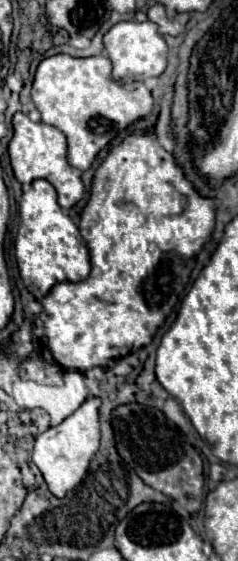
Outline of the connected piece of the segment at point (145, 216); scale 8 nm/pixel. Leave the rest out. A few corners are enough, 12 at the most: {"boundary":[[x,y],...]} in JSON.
{"boundary":[[154,134],[98,166],[90,276],[42,300],[66,370],[122,358],[174,310],[212,200]]}

